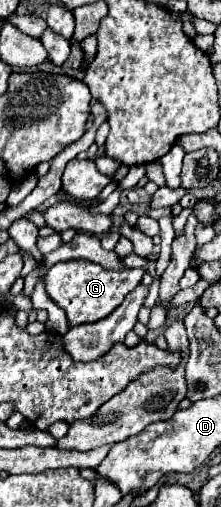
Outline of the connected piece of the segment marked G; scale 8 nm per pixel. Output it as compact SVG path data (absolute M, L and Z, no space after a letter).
M66 260L66 262L54 264L48 270L44 284L46 284L48 296L66 312L68 326L72 328L76 324L90 324L106 318L124 302L126 294L140 284L144 274L146 274L144 268L108 270L90 260Z

